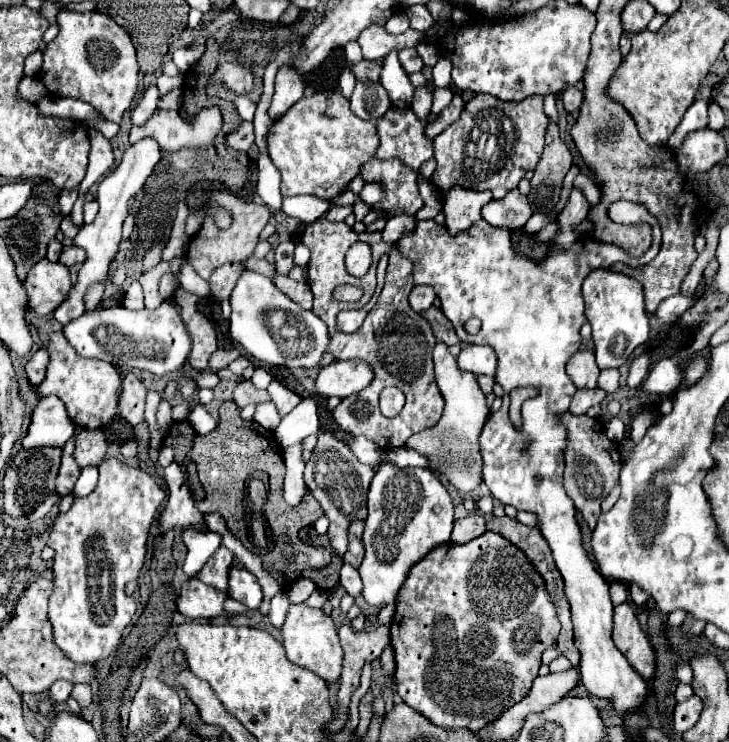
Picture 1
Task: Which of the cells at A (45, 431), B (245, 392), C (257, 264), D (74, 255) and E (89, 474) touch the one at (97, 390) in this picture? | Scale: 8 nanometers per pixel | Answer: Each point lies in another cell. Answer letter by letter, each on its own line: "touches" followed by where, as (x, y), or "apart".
A: touches (64, 407)
B: apart
C: apart
D: apart
E: apart

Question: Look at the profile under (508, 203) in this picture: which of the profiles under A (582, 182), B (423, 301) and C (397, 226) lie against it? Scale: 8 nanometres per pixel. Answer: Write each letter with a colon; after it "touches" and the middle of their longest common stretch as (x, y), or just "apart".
A: apart
B: apart
C: apart

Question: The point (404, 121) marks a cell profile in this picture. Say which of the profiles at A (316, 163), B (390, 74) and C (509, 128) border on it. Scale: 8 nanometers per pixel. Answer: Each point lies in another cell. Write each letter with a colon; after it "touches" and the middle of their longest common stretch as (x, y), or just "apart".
A: touches (378, 137)
B: touches (399, 107)
C: touches (433, 148)

